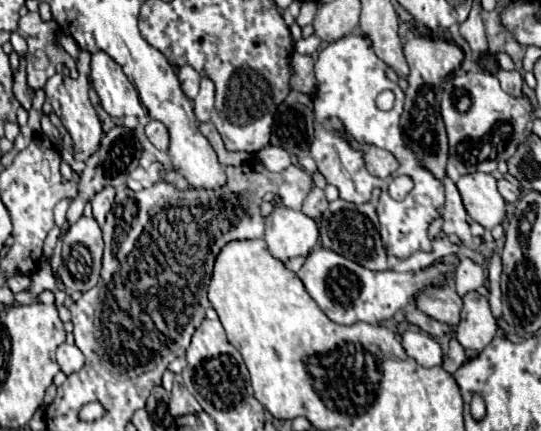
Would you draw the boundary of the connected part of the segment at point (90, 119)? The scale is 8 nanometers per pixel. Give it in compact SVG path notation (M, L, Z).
M79 51L77 57L77 79L71 79L70 76L63 75L63 73L55 73L45 83L46 99L51 103L53 111L57 113L57 117L63 121L65 129L69 131L69 135L73 137L75 143L75 157L79 161L87 161L87 157L91 153L97 151L99 141L101 141L101 121L89 101L89 73L90 73L91 53L89 51Z

